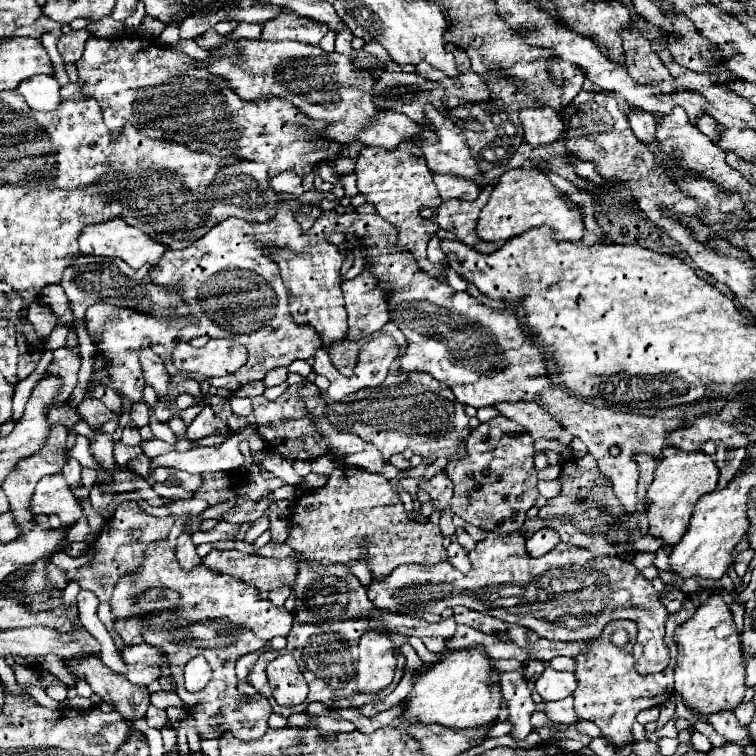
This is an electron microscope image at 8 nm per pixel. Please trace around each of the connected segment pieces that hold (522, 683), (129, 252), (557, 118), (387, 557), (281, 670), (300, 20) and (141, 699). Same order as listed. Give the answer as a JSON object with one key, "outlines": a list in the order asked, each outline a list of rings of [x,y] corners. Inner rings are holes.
{"outlines":[[[[504,673],[504,699],[508,701],[508,713],[510,713],[510,723],[514,725],[512,737],[514,739],[524,739],[530,731],[530,715],[536,709],[536,703],[530,697],[530,689],[526,685],[526,675],[524,673]]],[[[116,217],[116,219],[110,219],[106,223],[100,223],[100,225],[90,225],[90,227],[84,227],[82,233],[80,233],[80,253],[82,255],[102,255],[102,257],[120,257],[124,259],[130,267],[138,269],[142,267],[144,263],[150,263],[154,265],[156,261],[160,261],[160,255],[164,255],[166,247],[162,243],[156,243],[156,239],[144,235],[138,227],[130,227],[126,225],[126,221],[122,217]]],[[[547,105],[522,110],[519,119],[524,127],[524,139],[532,147],[554,143],[564,133],[562,115]]],[[[356,467],[336,469],[324,487],[294,499],[294,507],[296,507],[296,513],[290,519],[290,537],[286,543],[294,551],[304,553],[312,561],[341,562],[348,565],[354,559],[362,559],[370,565],[372,577],[382,579],[384,575],[390,575],[390,571],[400,563],[436,565],[448,559],[448,553],[442,545],[444,535],[440,533],[440,527],[434,523],[426,523],[426,525],[412,523],[406,517],[404,503],[400,501],[398,493],[388,485],[388,481],[364,469],[356,469]]],[[[290,653],[280,655],[268,665],[268,683],[276,703],[282,707],[294,707],[308,695],[308,685]]],[[[280,13],[276,19],[264,23],[262,39],[268,39],[268,41],[292,39],[292,41],[318,45],[326,33],[328,33],[328,27],[324,27],[322,23],[310,17],[302,17],[296,13]]],[[[84,659],[66,661],[68,671],[76,679],[86,679],[96,695],[100,695],[106,703],[110,703],[116,711],[124,715],[128,723],[132,719],[142,719],[150,705],[150,691],[144,685],[130,683],[124,675],[110,671],[100,659],[94,659],[84,673]]]]}

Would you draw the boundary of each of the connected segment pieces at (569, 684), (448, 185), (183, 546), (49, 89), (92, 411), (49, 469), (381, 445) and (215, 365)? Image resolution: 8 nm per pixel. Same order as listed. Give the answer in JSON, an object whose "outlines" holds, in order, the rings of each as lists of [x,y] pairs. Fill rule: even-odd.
{"outlines":[[[[546,665],[544,673],[536,679],[536,689],[544,701],[560,701],[574,693],[576,679],[568,671],[554,671],[550,665]]],[[[434,175],[434,183],[444,201],[448,199],[474,201],[482,191],[480,185],[468,183],[468,179],[452,179],[452,175]]],[[[184,531],[176,541],[176,559],[184,569],[192,569],[202,561],[196,553],[196,545],[192,543],[192,535],[188,531]]],[[[36,75],[32,79],[26,79],[16,91],[34,111],[54,111],[62,103],[60,85],[52,75]]],[[[88,397],[78,405],[78,413],[80,413],[80,415],[118,415],[116,411],[108,409],[102,401],[88,399]]],[[[66,451],[34,453],[28,459],[22,459],[4,479],[2,489],[10,501],[10,509],[18,521],[20,533],[36,525],[36,521],[32,521],[32,513],[28,511],[28,499],[32,497],[36,483],[46,475],[60,473],[62,465],[66,463],[66,457]]],[[[420,371],[406,375],[388,375],[380,387],[356,391],[342,401],[326,399],[326,403],[326,415],[330,415],[330,423],[340,431],[354,433],[360,439],[374,443],[384,461],[388,461],[394,453],[402,453],[404,449],[412,449],[422,459],[428,459],[430,455],[448,455],[448,459],[454,459],[464,451],[466,437],[470,435],[465,406],[456,403],[452,389],[432,375]],[[420,379],[422,383],[416,383]]],[[[210,339],[200,349],[190,343],[178,343],[174,349],[174,365],[180,371],[204,373],[206,377],[232,375],[246,363],[246,359],[246,347],[232,339]]]]}

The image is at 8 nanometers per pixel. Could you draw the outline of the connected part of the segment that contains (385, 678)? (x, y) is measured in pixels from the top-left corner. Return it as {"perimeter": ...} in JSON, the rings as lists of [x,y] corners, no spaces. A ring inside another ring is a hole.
{"perimeter":[[[370,629],[360,637],[360,661],[358,661],[358,687],[362,693],[374,693],[386,689],[392,683],[396,655],[394,643],[380,629]]]}

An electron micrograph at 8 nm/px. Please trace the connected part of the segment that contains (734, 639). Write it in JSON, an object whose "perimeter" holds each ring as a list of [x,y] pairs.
{"perimeter":[[[712,593],[710,599],[696,609],[694,617],[676,629],[674,637],[678,645],[674,691],[682,697],[682,703],[700,715],[734,711],[744,699],[746,673],[740,647],[740,633],[722,595]]]}

